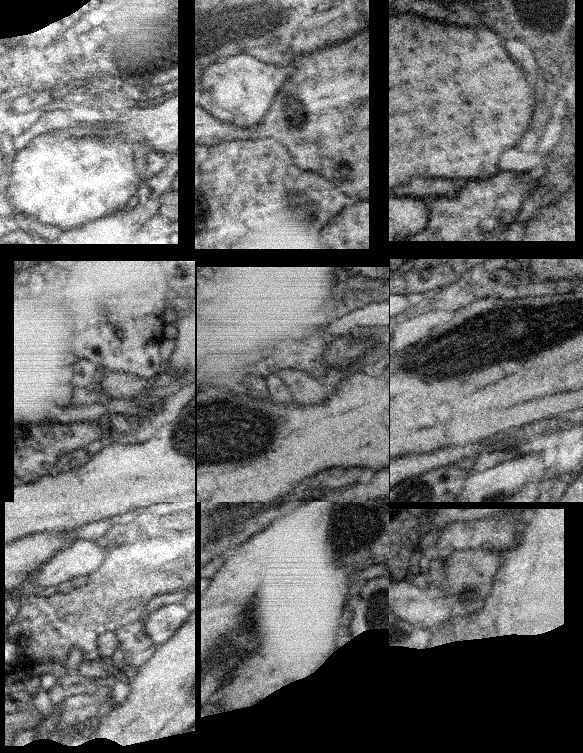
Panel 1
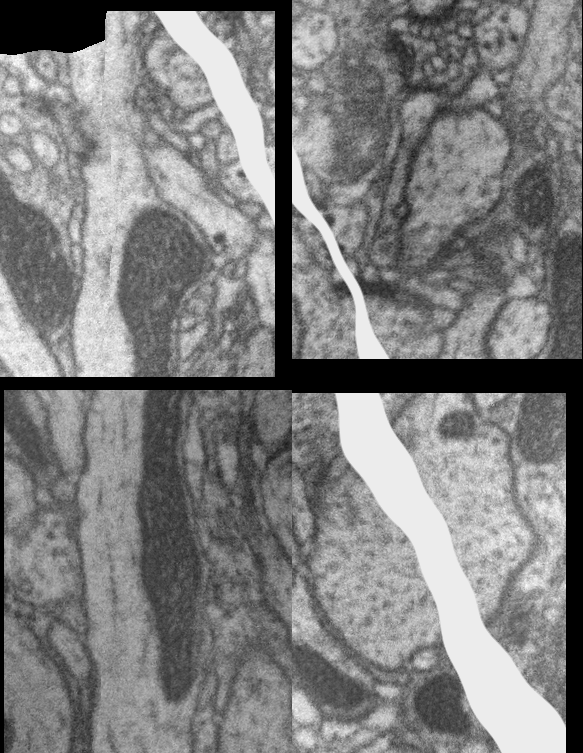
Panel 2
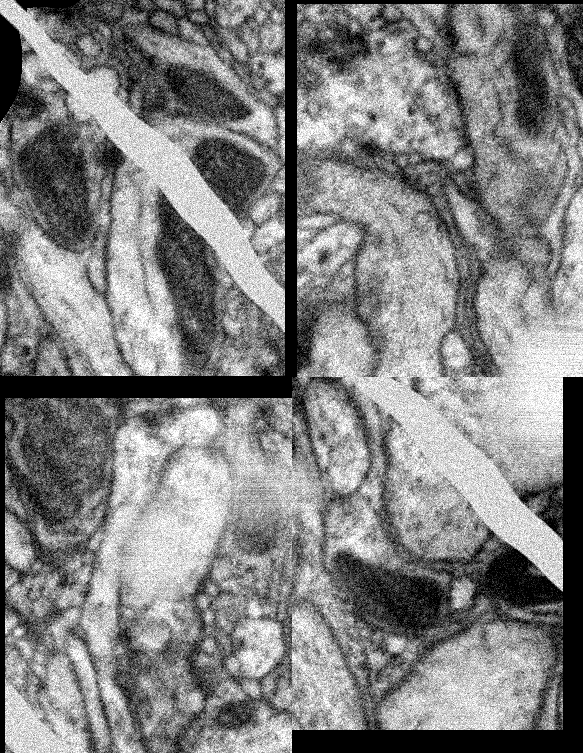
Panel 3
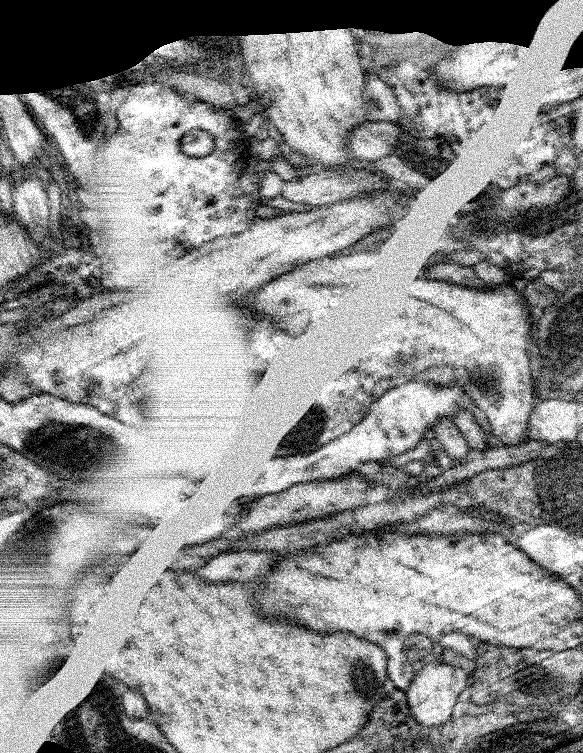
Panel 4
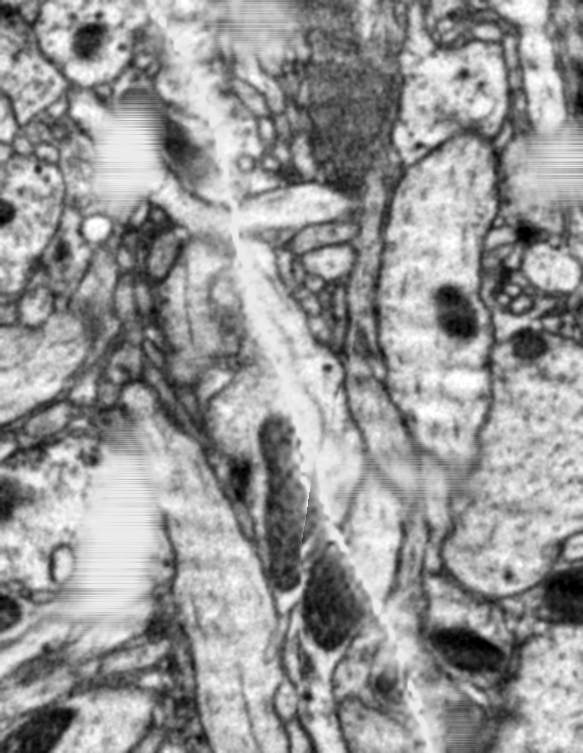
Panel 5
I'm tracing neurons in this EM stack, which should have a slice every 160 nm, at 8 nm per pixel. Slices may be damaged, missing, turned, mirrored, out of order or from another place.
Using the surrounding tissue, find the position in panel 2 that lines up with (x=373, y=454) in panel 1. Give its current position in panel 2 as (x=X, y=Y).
(x=101, y=439)

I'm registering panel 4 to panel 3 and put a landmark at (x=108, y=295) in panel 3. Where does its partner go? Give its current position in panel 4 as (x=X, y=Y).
(x=360, y=254)

